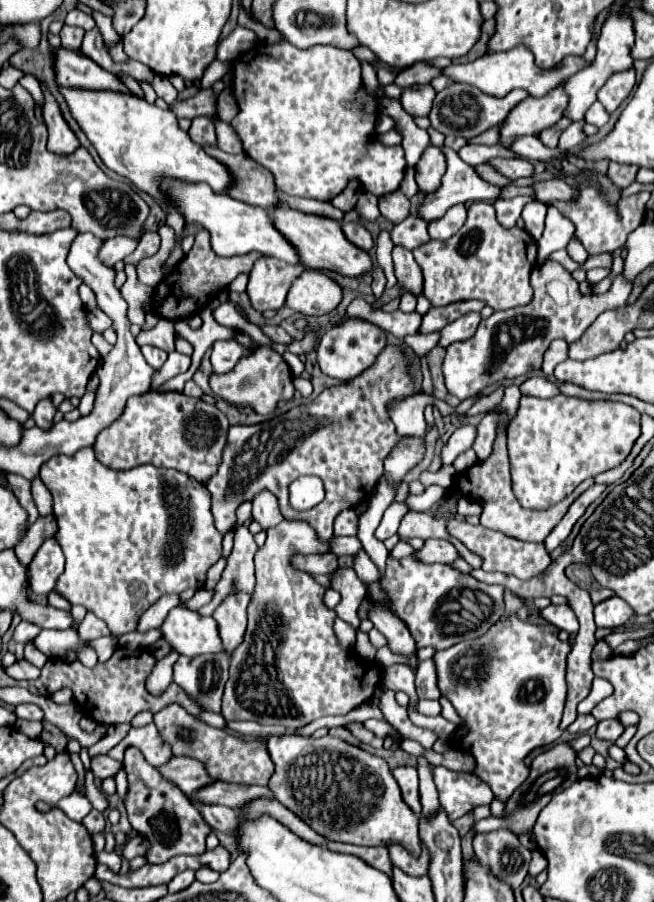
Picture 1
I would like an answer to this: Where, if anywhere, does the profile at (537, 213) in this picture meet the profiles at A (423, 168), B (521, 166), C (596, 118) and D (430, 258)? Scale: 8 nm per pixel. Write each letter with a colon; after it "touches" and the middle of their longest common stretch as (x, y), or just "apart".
A: apart
B: apart
C: apart
D: touches (530, 235)

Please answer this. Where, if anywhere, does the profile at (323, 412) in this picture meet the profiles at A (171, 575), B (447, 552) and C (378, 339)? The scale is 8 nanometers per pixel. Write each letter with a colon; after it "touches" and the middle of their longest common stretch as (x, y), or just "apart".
A: touches (211, 511)
B: apart
C: touches (367, 368)

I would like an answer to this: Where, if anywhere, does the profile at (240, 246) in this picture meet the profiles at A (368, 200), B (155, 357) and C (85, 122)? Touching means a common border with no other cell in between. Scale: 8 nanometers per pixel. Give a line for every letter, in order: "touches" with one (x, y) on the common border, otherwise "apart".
A: apart
B: apart
C: touches (191, 183)

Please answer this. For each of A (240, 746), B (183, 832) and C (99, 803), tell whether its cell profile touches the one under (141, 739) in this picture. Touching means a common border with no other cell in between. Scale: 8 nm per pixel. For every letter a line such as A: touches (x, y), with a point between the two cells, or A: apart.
A: touches (162, 738)
B: touches (141, 753)
C: apart

